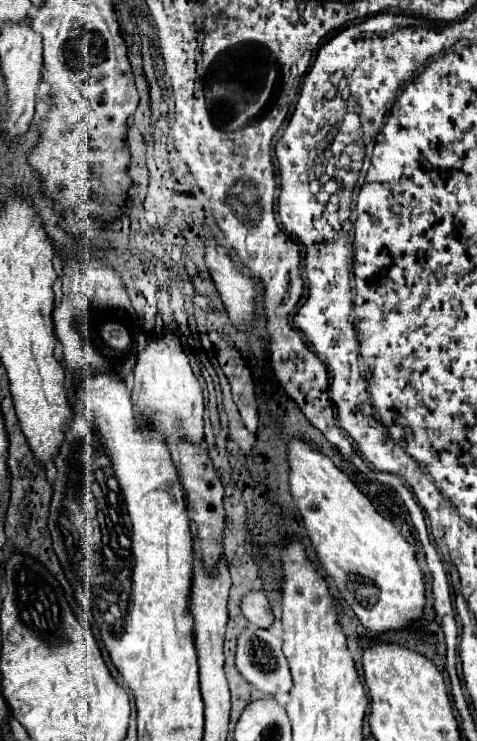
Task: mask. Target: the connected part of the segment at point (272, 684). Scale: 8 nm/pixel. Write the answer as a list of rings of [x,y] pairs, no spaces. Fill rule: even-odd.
[[[247,623],[245,631],[241,631],[237,639],[237,655],[235,655],[235,667],[241,673],[241,677],[247,679],[253,687],[267,695],[277,695],[277,693],[287,693],[291,689],[291,673],[287,659],[281,651],[283,641],[275,637],[269,629],[257,629],[253,623]]]

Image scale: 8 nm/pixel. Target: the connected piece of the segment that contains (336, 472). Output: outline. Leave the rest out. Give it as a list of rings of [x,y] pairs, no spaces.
[[[293,437],[287,443],[287,459],[291,497],[303,517],[317,561],[359,621],[373,633],[401,629],[415,621],[425,605],[425,583],[413,547],[319,449]]]

